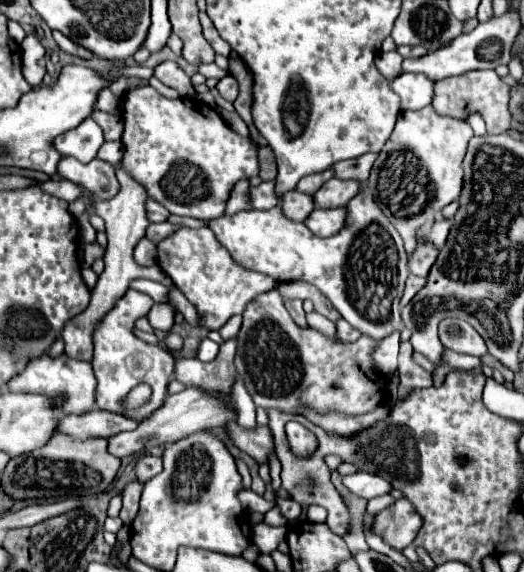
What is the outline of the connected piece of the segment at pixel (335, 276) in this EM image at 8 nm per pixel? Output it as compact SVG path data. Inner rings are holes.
M360 193L346 205L346 223L334 237L316 237L304 223L288 221L280 207L266 211L240 211L208 221L216 239L228 249L234 263L248 271L270 275L284 281L306 281L318 287L334 305L334 309L362 335L376 341L402 327L398 301L408 277L406 253L402 237L386 219L382 209L368 193ZM402 271L402 279L394 285L394 273ZM392 275L392 279L388 279Z

